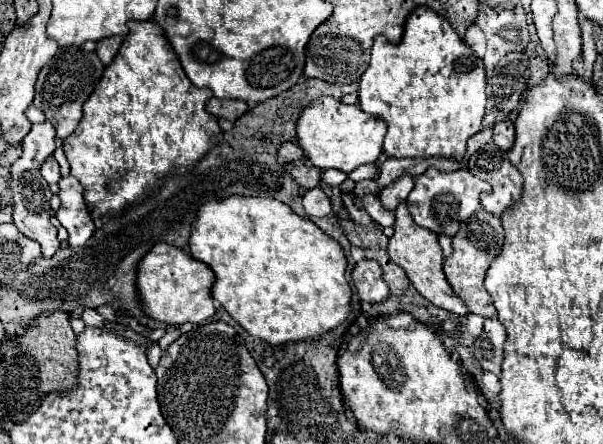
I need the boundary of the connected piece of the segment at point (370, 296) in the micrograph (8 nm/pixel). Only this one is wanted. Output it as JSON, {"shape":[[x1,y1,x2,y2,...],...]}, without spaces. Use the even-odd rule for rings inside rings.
{"shape":[[361,259,353,267,353,283,359,299,365,303,379,303,389,297,389,289,381,277,381,265,373,259]]}

